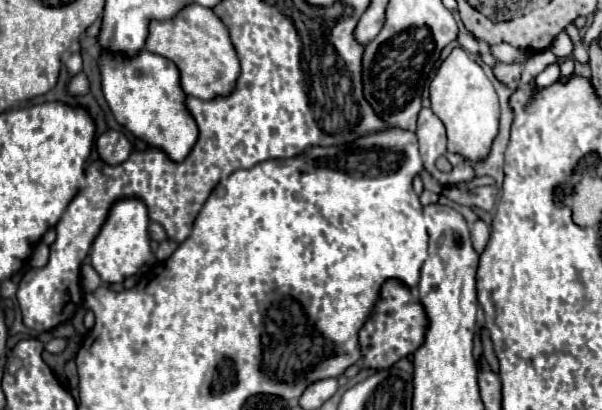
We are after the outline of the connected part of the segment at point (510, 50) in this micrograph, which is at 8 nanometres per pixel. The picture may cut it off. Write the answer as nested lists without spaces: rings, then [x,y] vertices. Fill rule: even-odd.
[[[506,42],[496,44],[496,46],[490,46],[490,52],[492,52],[492,56],[494,56],[498,62],[504,62],[504,64],[516,62],[516,64],[524,66],[526,60],[530,58],[530,54],[528,54],[526,50],[520,50],[520,48],[516,48],[516,46],[512,46],[512,44],[506,44]]]

